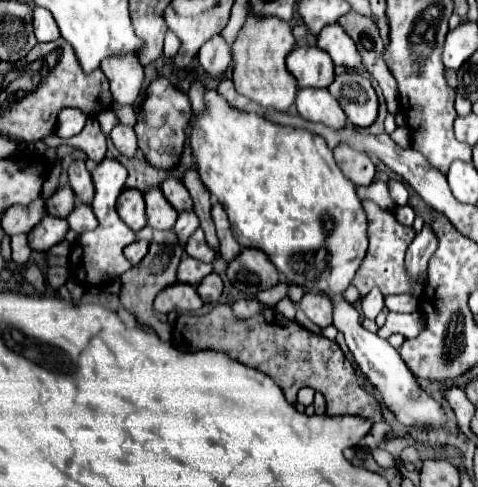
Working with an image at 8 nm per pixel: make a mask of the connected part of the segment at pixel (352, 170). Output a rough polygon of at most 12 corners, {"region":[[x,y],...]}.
{"region":[[338,145],[334,157],[354,185],[370,185],[376,173],[366,153]]}

